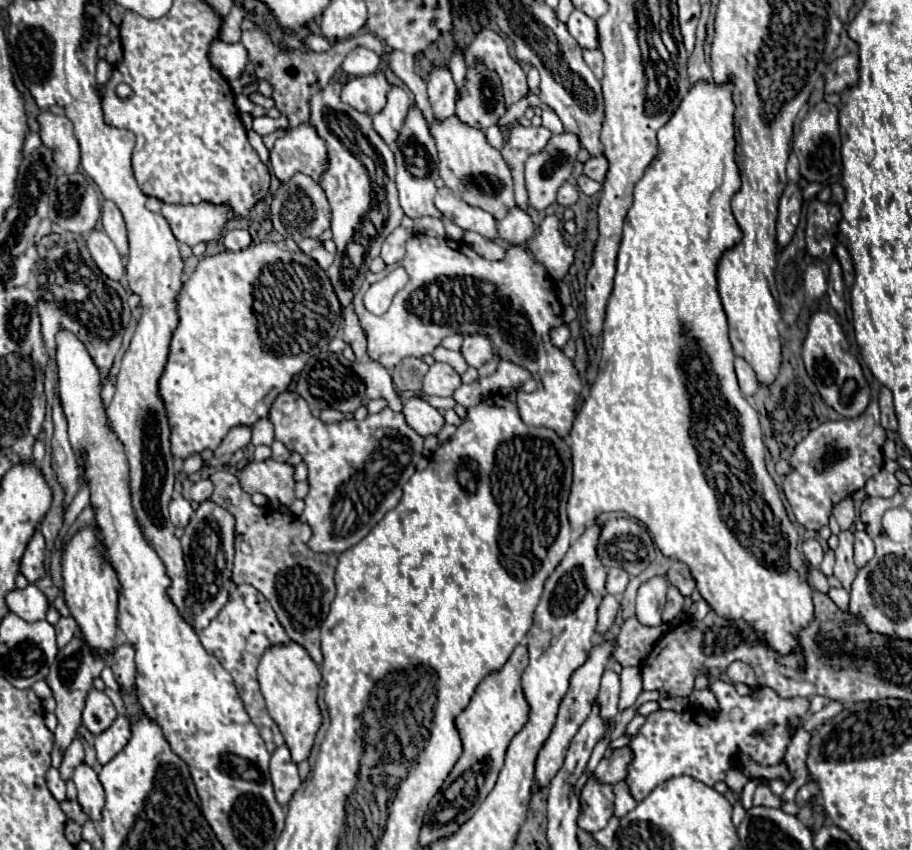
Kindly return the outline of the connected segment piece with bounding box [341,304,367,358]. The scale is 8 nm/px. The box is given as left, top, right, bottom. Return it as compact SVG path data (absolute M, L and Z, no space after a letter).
M347 304L347 308L343 310L343 320L345 322L343 322L343 336L341 338L353 348L357 358L363 358L367 352L367 338L365 338L361 324L359 324L353 304Z

